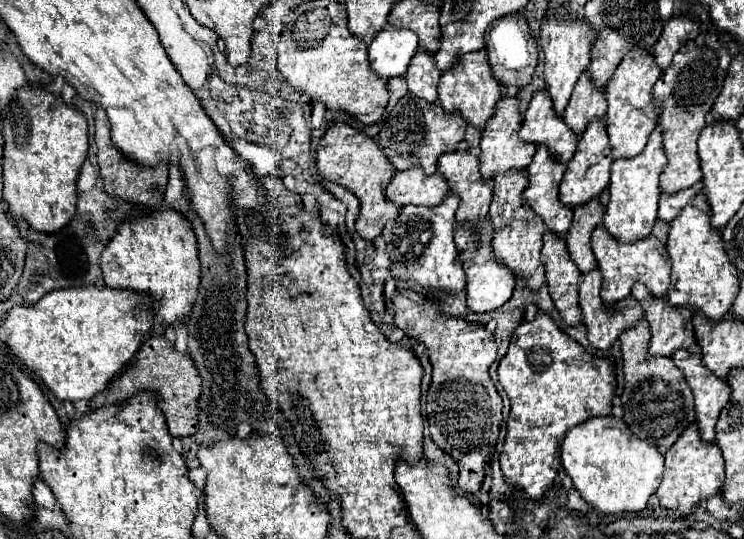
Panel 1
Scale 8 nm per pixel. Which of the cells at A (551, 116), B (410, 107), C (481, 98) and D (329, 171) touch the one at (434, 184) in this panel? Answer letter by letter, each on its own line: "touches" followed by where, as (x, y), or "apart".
A: apart
B: touches (421, 166)
C: apart
D: touches (386, 194)

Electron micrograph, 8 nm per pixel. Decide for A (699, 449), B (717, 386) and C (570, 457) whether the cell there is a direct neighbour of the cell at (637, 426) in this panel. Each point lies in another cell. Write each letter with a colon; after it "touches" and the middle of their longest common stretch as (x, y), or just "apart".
A: touches (679, 435)
B: touches (688, 385)
C: touches (642, 439)

